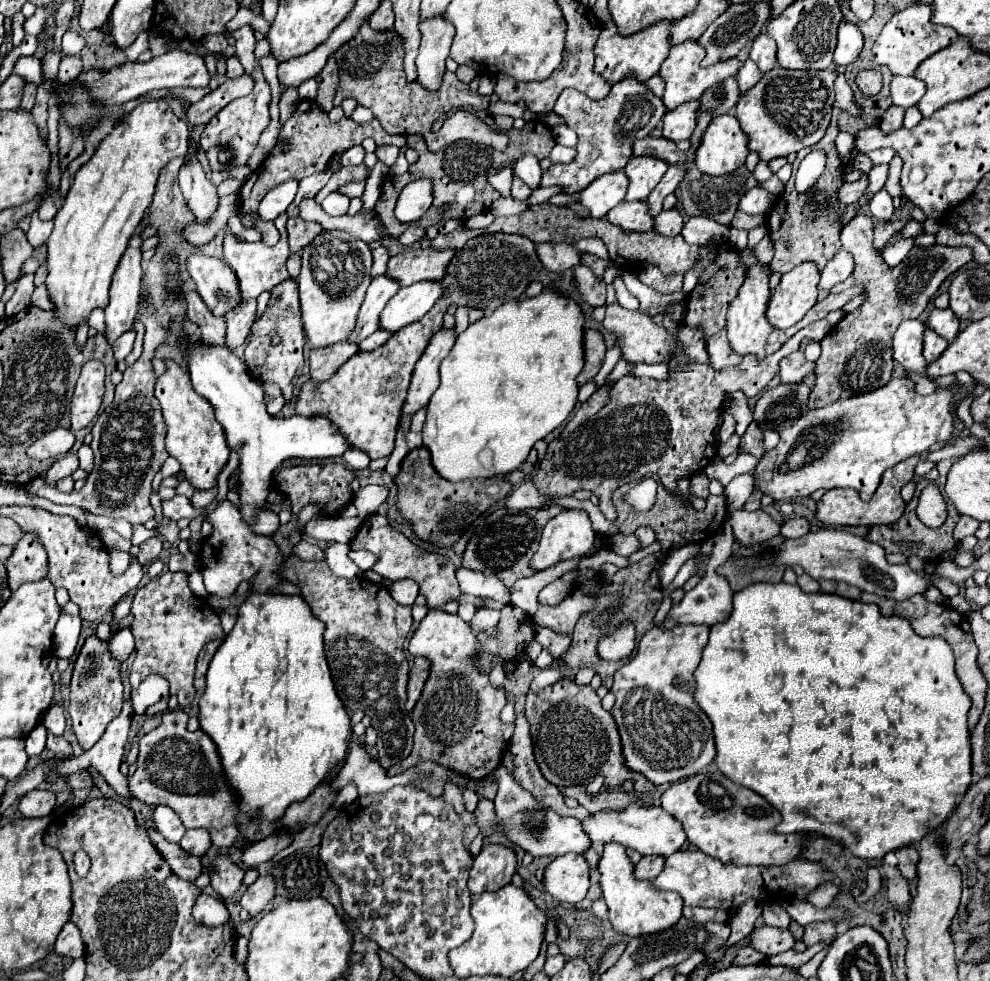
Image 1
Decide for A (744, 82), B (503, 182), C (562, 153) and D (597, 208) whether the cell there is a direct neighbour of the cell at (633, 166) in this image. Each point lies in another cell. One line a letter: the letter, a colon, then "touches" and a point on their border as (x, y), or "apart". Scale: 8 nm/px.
A: apart
B: apart
C: apart
D: touches (627, 184)

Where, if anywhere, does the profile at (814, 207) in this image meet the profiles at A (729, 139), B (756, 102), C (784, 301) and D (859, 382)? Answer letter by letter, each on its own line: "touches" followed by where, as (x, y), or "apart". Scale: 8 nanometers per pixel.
A: apart
B: touches (816, 141)
C: touches (802, 263)
D: touches (839, 237)

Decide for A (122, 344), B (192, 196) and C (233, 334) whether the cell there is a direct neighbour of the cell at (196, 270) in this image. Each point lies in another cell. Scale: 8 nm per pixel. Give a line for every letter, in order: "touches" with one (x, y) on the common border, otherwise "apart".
A: apart
B: apart
C: touches (231, 310)

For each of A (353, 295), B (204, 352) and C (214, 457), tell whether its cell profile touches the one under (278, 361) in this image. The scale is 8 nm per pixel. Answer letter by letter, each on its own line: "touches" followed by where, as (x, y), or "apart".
A: touches (300, 311)
B: touches (251, 374)
C: apart

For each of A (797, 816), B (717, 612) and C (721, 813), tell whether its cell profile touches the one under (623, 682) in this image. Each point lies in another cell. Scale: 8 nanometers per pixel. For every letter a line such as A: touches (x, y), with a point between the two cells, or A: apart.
A: touches (699, 704)
B: touches (696, 623)
C: touches (692, 775)

